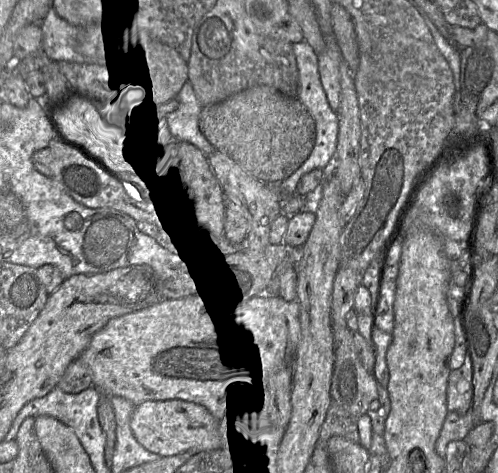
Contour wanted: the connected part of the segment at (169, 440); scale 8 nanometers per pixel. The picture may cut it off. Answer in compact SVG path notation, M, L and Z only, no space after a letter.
M183 400L146 401L134 407L130 422L137 441L161 457L186 451L195 453L216 450L215 417L201 405Z

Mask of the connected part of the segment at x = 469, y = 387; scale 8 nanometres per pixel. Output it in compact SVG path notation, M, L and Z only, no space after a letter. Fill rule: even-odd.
M466 352L463 364L451 370L447 386L447 409L464 414L471 406L473 396L473 363L471 352Z

